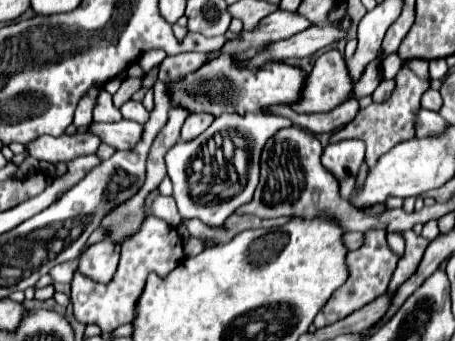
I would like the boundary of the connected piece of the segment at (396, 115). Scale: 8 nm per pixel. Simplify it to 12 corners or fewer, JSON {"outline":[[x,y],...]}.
{"outline":[[407,64],[391,96],[363,108],[331,142],[361,138],[375,166],[415,136],[429,80]]}

